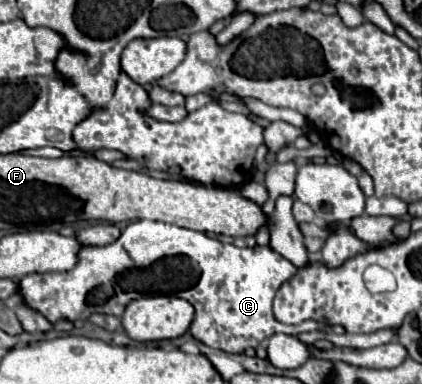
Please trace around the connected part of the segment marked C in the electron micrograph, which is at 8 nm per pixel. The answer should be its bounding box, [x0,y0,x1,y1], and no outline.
[17,221,315,353]

